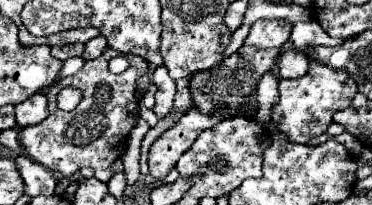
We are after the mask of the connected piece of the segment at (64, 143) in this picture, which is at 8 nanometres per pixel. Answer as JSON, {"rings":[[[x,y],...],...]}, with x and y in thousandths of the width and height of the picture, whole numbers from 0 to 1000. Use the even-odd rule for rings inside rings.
{"rings":[[[288,234],[266,283],[234,293],[223,332],[180,380],[164,380],[148,400],[132,449],[132,576],[110,605],[78,615],[56,654],[56,702],[78,771],[116,800],[132,839],[159,839],[164,859],[191,859],[207,829],[239,810],[255,829],[255,868],[277,898],[293,888],[304,859],[298,800],[331,751],[336,673],[347,663],[347,634],[374,585],[374,498],[363,478],[368,400],[384,361],[401,361],[401,312],[379,273],[336,263],[347,332],[325,361],[298,361],[288,312],[298,283],[309,283],[315,254]],[[175,420],[212,429],[223,449],[218,507],[196,546],[169,546],[153,527],[148,478],[159,439]]]}

